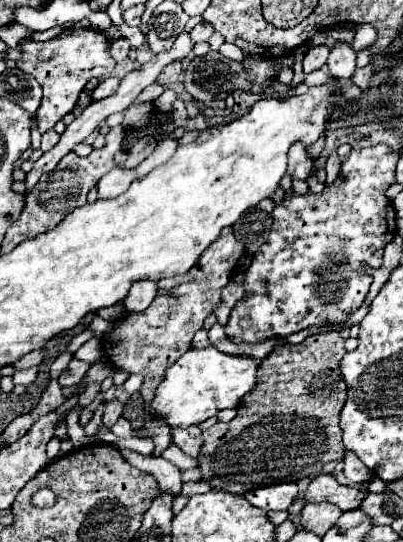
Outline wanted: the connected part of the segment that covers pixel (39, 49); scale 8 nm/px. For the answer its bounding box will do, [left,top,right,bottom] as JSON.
[16,29,116,133]

